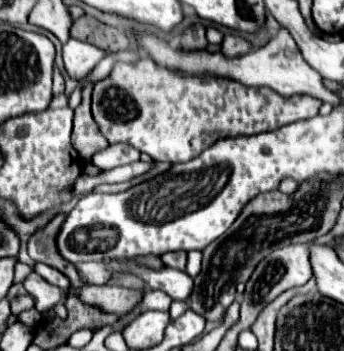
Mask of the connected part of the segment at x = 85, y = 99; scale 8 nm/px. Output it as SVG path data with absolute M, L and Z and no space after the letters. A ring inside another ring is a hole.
M86 86L82 92L82 102L74 110L74 130L72 130L72 144L86 162L90 162L90 158L96 152L100 152L108 146L108 142L104 140L104 136L100 134L100 130L96 128L96 122L92 118L90 94L92 94L92 86Z

